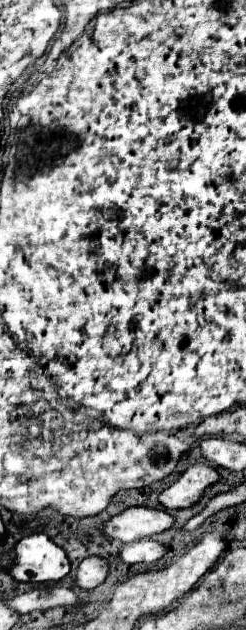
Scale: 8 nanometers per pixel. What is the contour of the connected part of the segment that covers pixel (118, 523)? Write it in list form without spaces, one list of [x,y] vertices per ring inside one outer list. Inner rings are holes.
[[[127,507],[101,525],[101,533],[123,543],[133,543],[153,533],[161,533],[173,525],[173,517],[163,509]]]

